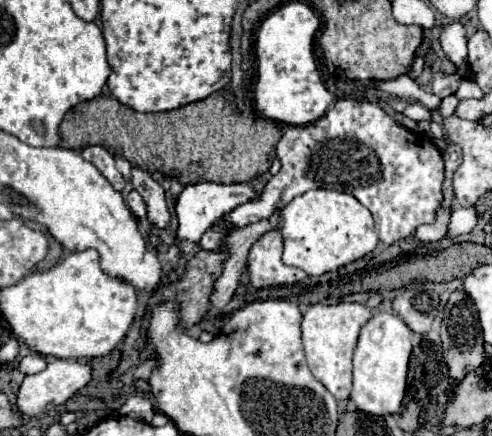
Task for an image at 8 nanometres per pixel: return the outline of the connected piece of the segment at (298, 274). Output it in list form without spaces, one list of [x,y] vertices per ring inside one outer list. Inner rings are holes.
[[[266,232],[248,254],[248,272],[252,286],[284,286],[294,284],[306,278],[306,272],[300,268],[286,266],[282,262],[282,240],[280,232]]]

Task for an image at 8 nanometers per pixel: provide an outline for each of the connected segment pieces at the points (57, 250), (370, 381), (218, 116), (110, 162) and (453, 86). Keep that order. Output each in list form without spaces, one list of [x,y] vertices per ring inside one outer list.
[[[40,226],[42,228],[42,232],[46,232],[46,236],[48,236],[48,242],[50,242],[50,252],[48,252],[48,256],[44,258],[44,262],[42,264],[38,264],[38,270],[48,270],[48,268],[52,268],[58,260],[60,260],[60,256],[62,256],[62,244],[44,228],[44,226]]]
[[[390,312],[374,314],[360,330],[360,338],[354,350],[354,386],[350,400],[358,412],[372,416],[388,416],[400,410],[406,392],[408,360],[412,354],[412,330],[404,320]]]
[[[228,90],[214,92],[206,100],[172,112],[154,114],[138,114],[132,108],[124,108],[112,96],[96,96],[74,106],[60,124],[62,148],[82,150],[86,146],[104,146],[110,154],[124,156],[132,166],[162,172],[176,178],[182,186],[204,180],[216,184],[250,182],[268,170],[266,162],[270,166],[270,160],[276,158],[278,140],[278,124],[264,120],[258,112],[240,114]]]
[[[86,148],[80,152],[84,160],[92,162],[108,180],[110,184],[116,188],[116,190],[122,190],[124,188],[124,178],[122,174],[116,170],[114,166],[114,158],[104,150],[104,148]]]
[[[450,74],[450,76],[436,76],[432,80],[432,92],[438,96],[438,98],[446,98],[450,94],[456,94],[458,86],[460,86],[462,78],[458,74]]]

